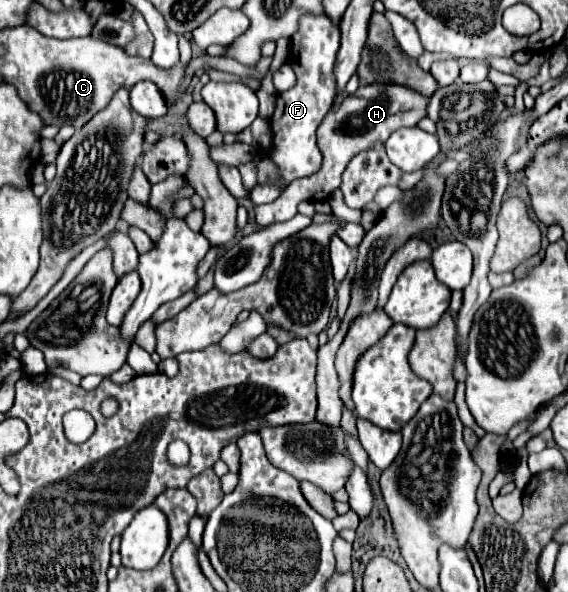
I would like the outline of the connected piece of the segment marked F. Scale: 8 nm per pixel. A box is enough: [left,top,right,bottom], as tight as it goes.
[267,16,341,184]

